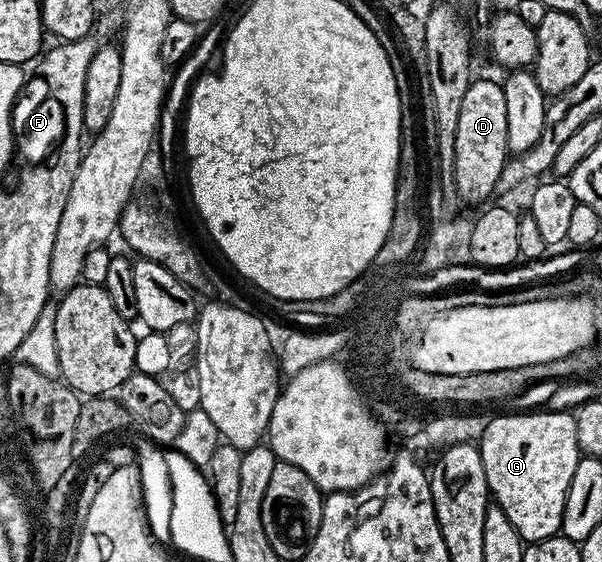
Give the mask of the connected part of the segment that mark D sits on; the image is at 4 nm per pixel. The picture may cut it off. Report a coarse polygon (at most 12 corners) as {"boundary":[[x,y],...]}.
{"boundary":[[473,78],[454,133],[454,190],[494,195],[510,158],[506,93]]}

